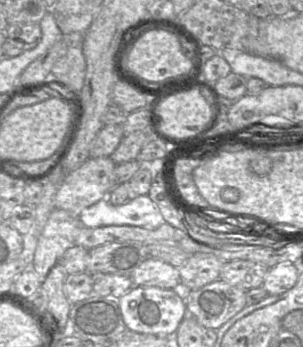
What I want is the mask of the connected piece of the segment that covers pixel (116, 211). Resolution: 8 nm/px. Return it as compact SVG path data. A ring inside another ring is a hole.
M140 195L122 205L112 205L107 198L84 209L78 216L83 227L129 225L156 229L166 223L148 195Z

